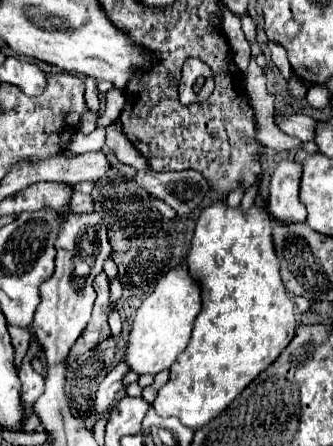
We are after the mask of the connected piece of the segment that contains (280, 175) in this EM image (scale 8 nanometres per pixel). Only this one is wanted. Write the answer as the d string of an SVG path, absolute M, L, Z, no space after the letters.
M282 160L270 180L268 208L278 222L304 222L306 208L298 198L298 188L302 182L302 162Z

